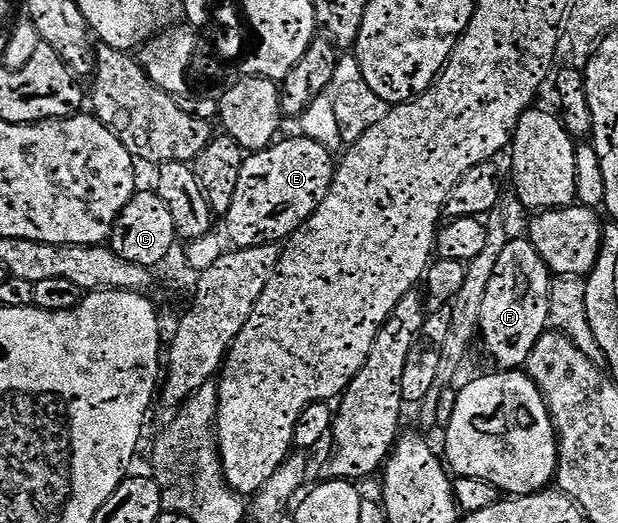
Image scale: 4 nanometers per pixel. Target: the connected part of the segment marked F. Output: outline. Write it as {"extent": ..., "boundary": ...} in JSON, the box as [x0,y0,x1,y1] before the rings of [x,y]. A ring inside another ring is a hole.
{"extent":[479,237,551,372],"boundary":[[[514,237],[503,248],[495,276],[487,284],[487,297],[483,299],[483,316],[479,327],[479,342],[498,362],[500,369],[513,372],[524,367],[531,356],[531,348],[547,332],[549,326],[549,284],[551,271],[539,256],[528,237]]]}

